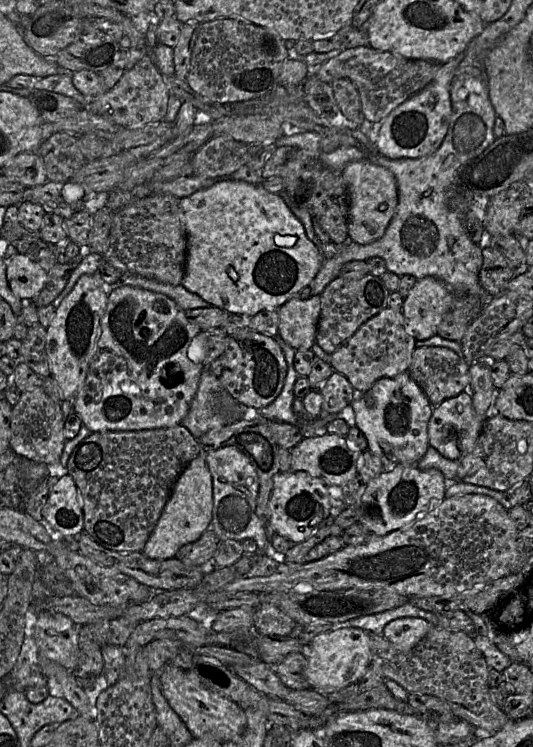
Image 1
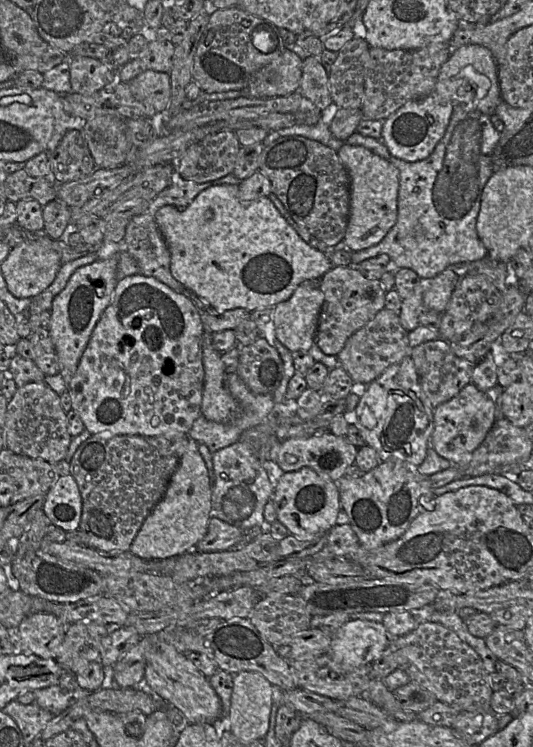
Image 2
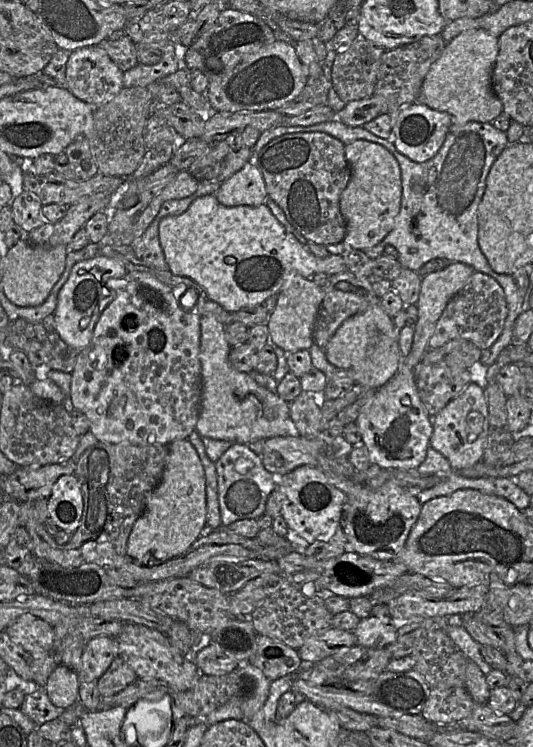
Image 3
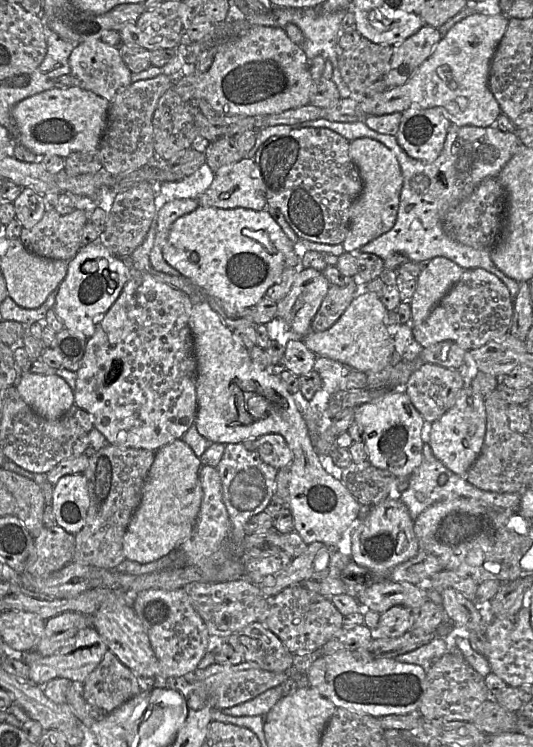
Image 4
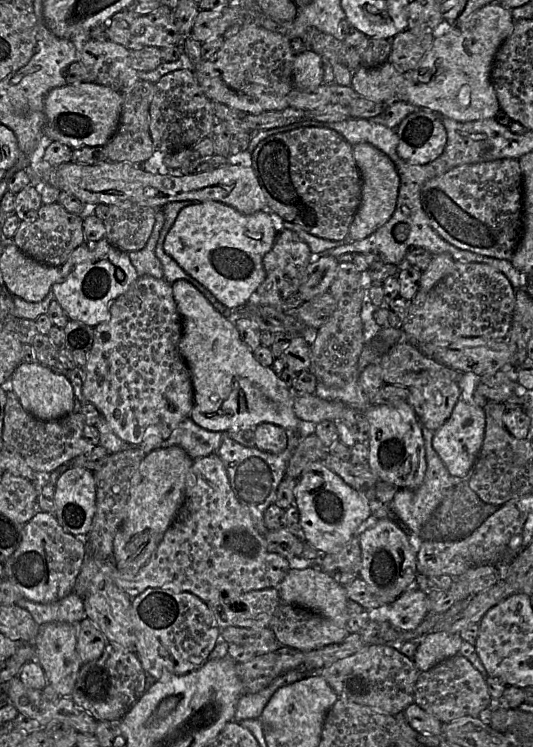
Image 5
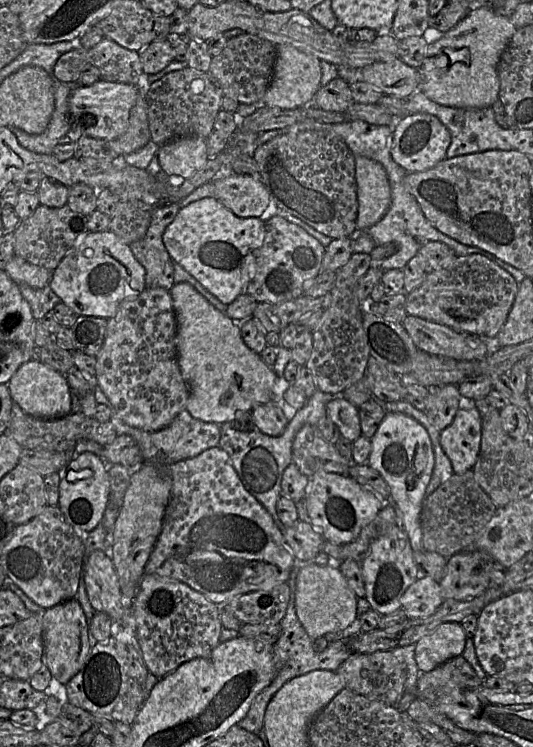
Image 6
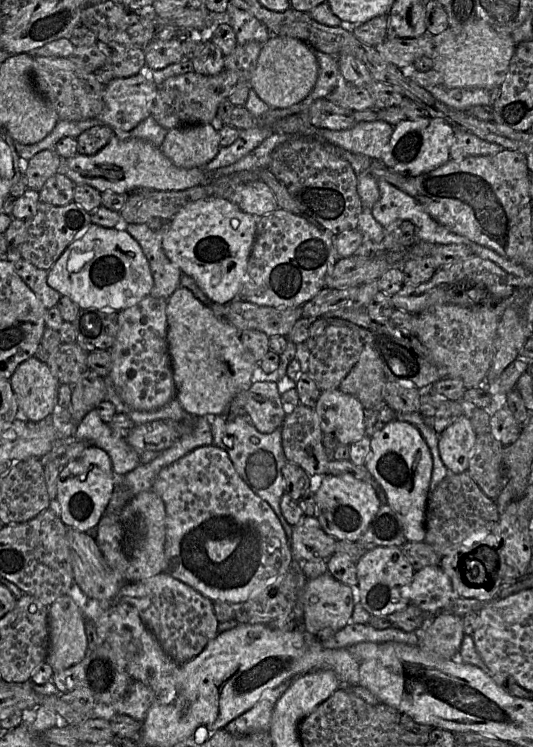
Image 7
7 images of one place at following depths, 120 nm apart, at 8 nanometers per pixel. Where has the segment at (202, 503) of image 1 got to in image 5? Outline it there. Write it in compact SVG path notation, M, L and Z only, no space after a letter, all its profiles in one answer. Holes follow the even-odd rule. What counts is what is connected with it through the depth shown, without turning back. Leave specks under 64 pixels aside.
M176 445L155 449L141 461L132 479L124 518L115 534L110 558L123 573L136 574L155 552L183 503L186 478L192 464L186 451Z

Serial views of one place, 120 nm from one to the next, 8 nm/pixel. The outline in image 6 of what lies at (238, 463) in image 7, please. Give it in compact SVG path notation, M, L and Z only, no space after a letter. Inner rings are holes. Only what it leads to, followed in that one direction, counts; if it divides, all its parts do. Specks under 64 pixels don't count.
M317 389L308 398L304 407L296 411L284 432L276 437L265 435L257 428L245 432L234 429L229 422L220 425L220 441L218 447L228 454L230 462L245 489L269 512L275 525L282 534L284 534L287 527L282 524L277 516L276 504L281 497L283 472L292 463L292 445L295 435L304 425L310 424L318 426L321 420L326 419L326 405L337 397L343 396L342 394L324 393Z

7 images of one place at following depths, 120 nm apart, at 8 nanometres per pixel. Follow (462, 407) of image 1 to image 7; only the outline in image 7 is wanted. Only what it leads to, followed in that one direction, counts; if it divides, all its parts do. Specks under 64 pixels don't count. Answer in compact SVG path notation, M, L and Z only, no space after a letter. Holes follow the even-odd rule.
M467 415L455 418L452 424L439 434L439 451L449 474L468 472L476 440L477 434Z

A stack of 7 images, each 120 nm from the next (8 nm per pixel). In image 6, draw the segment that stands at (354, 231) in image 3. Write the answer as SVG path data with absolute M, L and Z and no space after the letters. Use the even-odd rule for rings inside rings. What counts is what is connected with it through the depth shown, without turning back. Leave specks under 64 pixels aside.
M356 156L358 216L356 227L368 230L387 213L391 190L385 168L377 161Z

